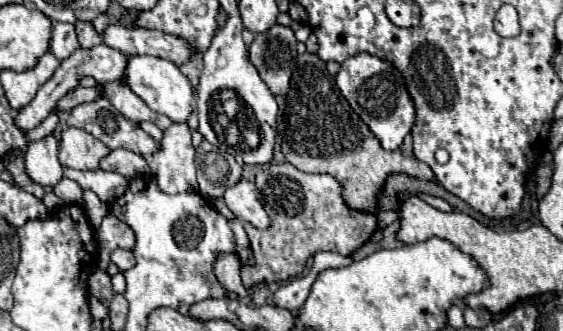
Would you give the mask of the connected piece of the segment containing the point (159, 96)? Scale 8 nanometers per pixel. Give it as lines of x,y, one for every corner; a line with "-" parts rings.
132,55
126,59
126,85
156,113
170,117
172,121
186,121
192,107
194,91
190,81
180,73
180,69
166,59
158,59
152,55

